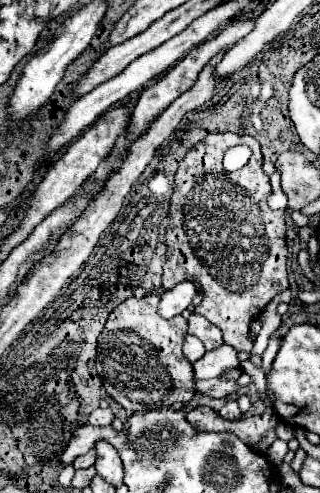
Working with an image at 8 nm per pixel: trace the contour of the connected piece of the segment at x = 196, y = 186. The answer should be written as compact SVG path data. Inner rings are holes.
M214 133L214 135L208 135L204 141L196 143L184 157L184 161L180 163L180 169L176 171L176 179L174 179L174 193L172 193L172 199L170 199L170 215L168 215L168 231L166 231L166 255L168 255L168 261L164 265L164 275L162 275L162 287L168 289L168 285L176 285L176 283L182 283L182 281L198 281L202 285L202 291L204 291L204 299L200 303L198 309L194 309L194 313L206 317L212 325L216 325L222 333L224 333L224 343L234 347L236 351L246 351L250 353L254 343L248 335L250 331L250 323L262 313L262 309L276 297L280 295L282 291L288 289L288 271L286 271L286 211L272 211L266 203L268 195L270 195L270 181L266 177L266 173L262 171L262 151L260 151L260 143L254 139L254 137L242 137L242 135L236 135L236 133ZM234 145L248 145L252 149L252 157L250 161L234 171L234 173L228 173L224 169L224 153L226 149L234 147Z

